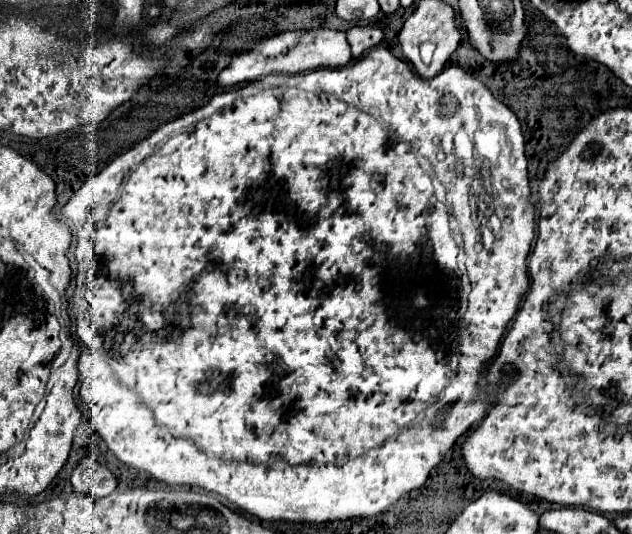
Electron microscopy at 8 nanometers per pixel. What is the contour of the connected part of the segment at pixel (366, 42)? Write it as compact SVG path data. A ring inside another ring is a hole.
M352 25L352 27L346 31L346 37L348 37L350 49L352 49L352 57L358 59L358 57L364 55L370 47L378 45L378 43L384 39L384 33L382 33L378 27L372 27L372 25L366 25L366 27Z

